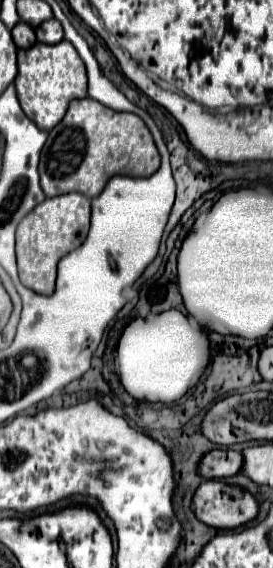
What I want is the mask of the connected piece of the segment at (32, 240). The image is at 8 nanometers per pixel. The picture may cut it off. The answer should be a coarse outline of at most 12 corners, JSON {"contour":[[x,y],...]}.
{"contour":[[91,199],[39,203],[17,227],[19,279],[55,291],[57,263],[85,241]]}

